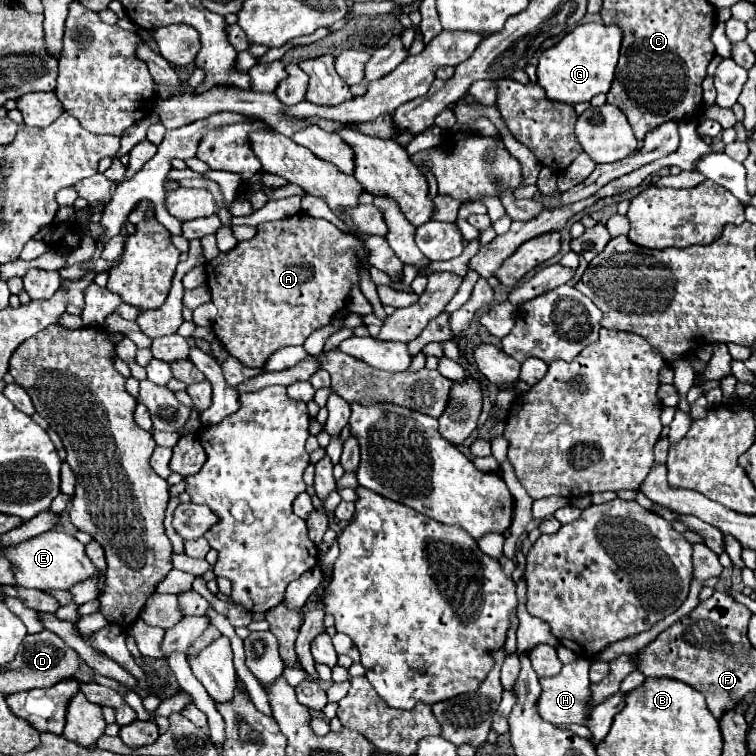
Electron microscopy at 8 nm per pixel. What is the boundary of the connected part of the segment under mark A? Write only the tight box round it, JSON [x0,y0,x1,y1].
[206,212,366,368]

